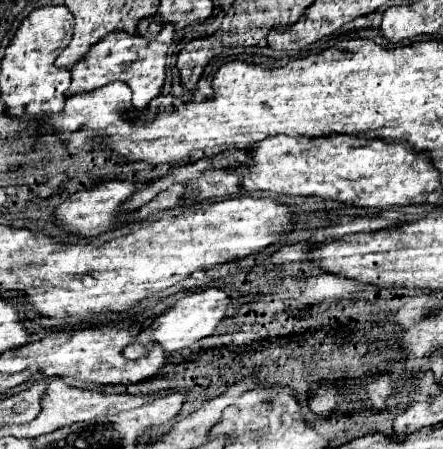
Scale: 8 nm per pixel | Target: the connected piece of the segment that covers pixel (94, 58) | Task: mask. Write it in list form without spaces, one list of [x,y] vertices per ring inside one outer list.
[[[165,25],[163,31],[155,39],[145,39],[145,37],[129,35],[129,33],[123,33],[123,31],[107,35],[103,41],[99,41],[97,45],[91,47],[91,51],[87,53],[85,59],[81,59],[73,67],[73,71],[71,71],[73,83],[69,87],[67,97],[99,89],[99,87],[109,85],[113,81],[123,81],[133,91],[131,107],[137,111],[137,115],[141,115],[149,107],[151,99],[155,99],[161,93],[163,81],[165,81],[167,49],[173,43],[173,35],[175,35],[173,25]]]

